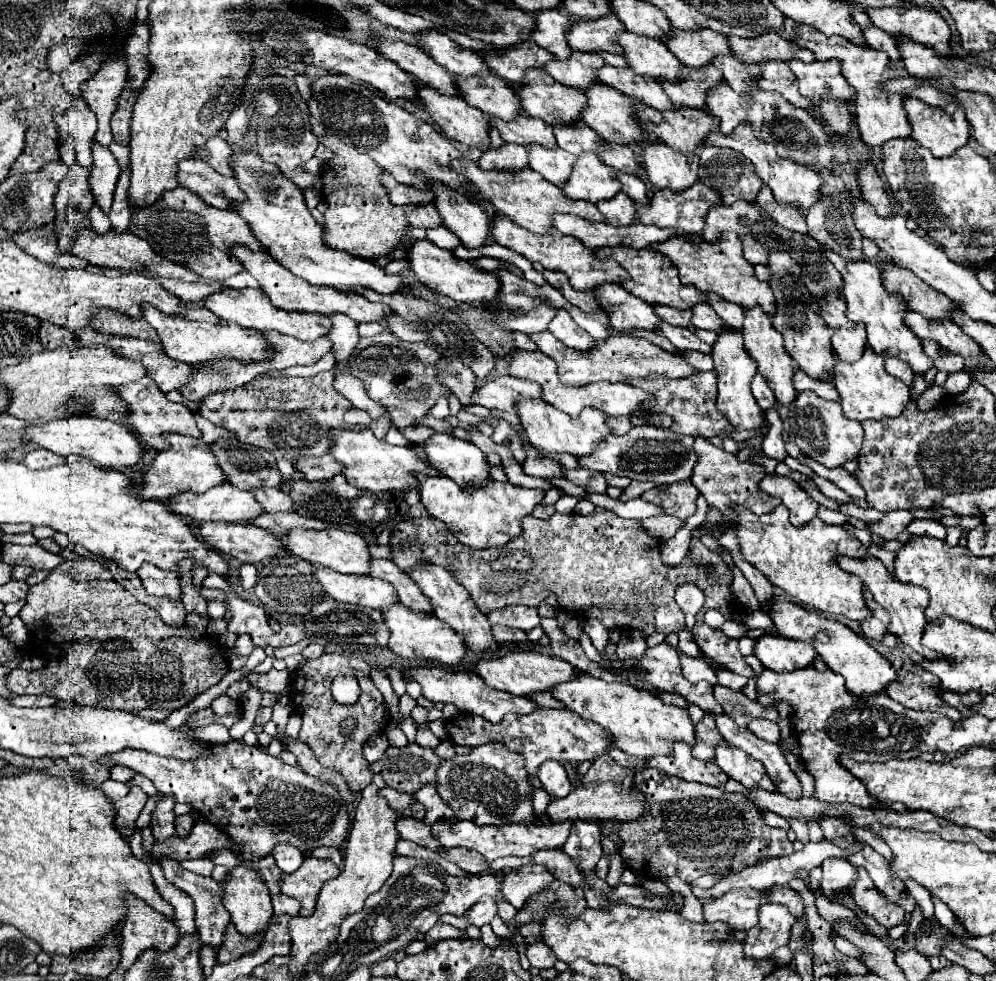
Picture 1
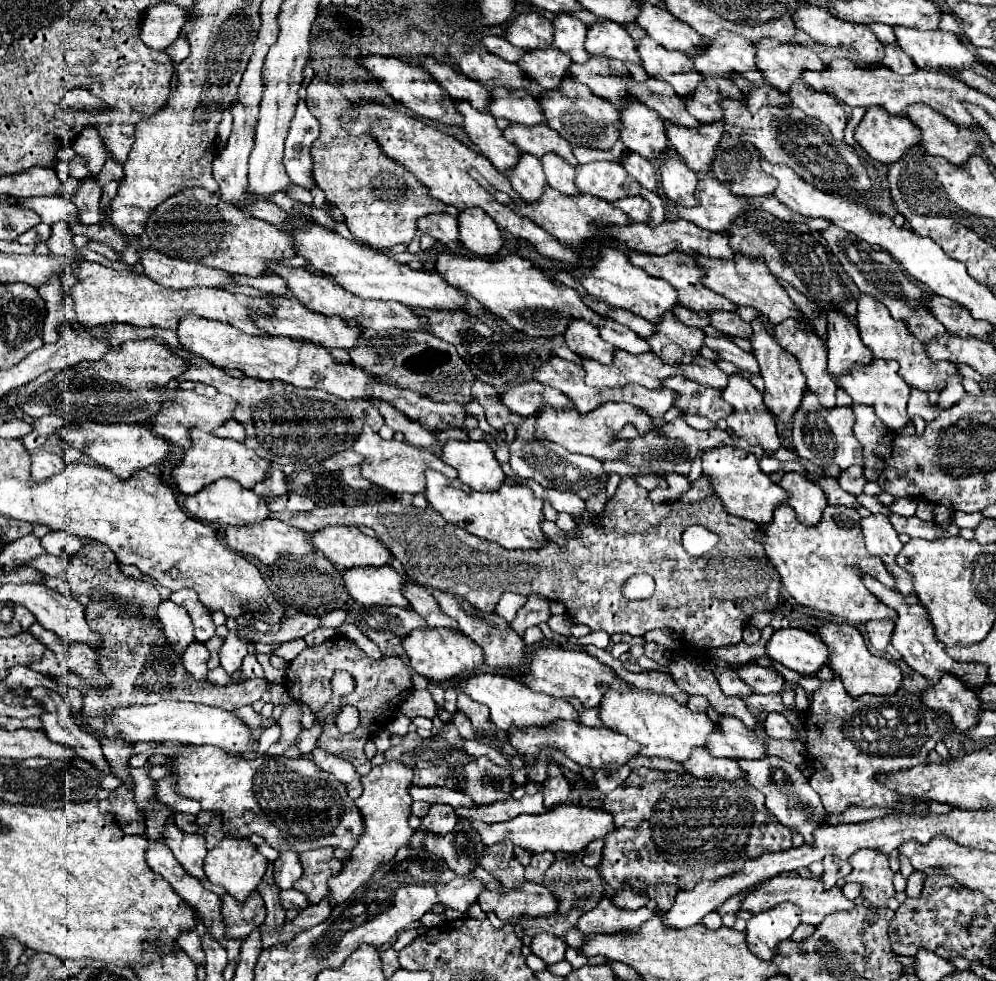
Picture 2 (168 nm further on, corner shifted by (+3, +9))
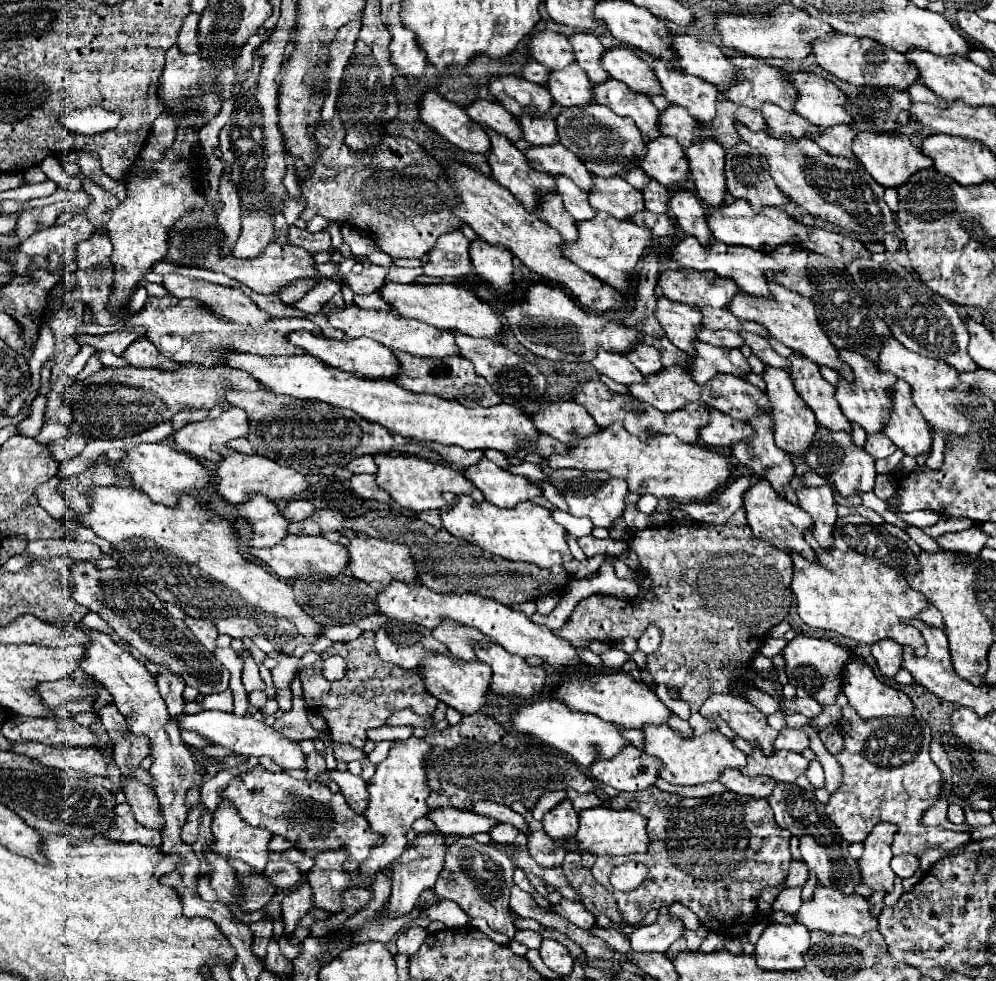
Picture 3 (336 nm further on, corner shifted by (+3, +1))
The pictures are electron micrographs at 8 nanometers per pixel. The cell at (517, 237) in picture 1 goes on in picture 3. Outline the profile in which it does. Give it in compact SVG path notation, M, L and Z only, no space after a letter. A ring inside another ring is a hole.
M659 297L655 315L665 329L667 339L681 351L695 357L693 343L697 341L697 331L703 327L701 311L685 303L675 303L667 297Z

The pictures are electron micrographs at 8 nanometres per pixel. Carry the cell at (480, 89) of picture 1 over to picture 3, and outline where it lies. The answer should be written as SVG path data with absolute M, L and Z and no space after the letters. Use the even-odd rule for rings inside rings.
M527 115L527 119L521 119L521 129L523 129L523 137L525 141L529 141L531 145L555 145L559 143L559 135L557 135L557 125L553 119L537 119Z

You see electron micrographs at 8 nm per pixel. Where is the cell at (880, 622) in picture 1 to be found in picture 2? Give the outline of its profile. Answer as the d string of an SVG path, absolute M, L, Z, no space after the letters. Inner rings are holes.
M875 619L875 621L867 621L865 623L869 641L873 645L873 649L879 655L885 655L885 647L891 641L891 633L893 633L893 621L891 619Z

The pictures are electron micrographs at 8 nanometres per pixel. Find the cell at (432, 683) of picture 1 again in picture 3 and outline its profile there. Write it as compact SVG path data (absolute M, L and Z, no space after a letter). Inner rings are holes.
M539 699L539 703L531 703L531 707L517 707L513 715L513 727L517 733L527 733L539 739L539 743L573 757L583 767L593 765L599 757L613 759L623 747L629 745L617 725L601 721L599 717L589 713L571 711L557 699Z

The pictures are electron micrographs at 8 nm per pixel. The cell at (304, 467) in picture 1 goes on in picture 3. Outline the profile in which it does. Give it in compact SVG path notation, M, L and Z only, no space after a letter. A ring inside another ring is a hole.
M363 455L359 459L353 459L349 465L347 465L349 471L353 473L377 473L377 465L373 461L371 455Z

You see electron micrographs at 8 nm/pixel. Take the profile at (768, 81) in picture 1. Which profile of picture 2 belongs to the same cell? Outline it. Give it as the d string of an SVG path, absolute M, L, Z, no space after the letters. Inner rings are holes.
M797 79L787 91L787 97L793 105L801 107L809 117L823 121L835 139L843 139L847 113L841 107L841 103L835 101L831 95L823 91L813 91L811 87L807 87L803 79Z

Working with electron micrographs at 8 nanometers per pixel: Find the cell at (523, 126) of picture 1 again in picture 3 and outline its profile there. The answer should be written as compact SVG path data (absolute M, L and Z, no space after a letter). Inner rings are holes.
M561 143L557 145L543 145L543 147L531 147L525 151L527 159L531 159L531 165L537 167L537 171L549 173L549 175L565 175L577 187L583 191L593 189L593 175L587 171L587 167L577 159L575 153L571 153Z

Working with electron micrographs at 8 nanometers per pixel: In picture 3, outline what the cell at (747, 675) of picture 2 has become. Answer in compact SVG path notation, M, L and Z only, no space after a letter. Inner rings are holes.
M795 697L793 701L783 699L781 707L787 709L787 715L791 715L791 713L803 713L809 719L821 715L821 711L823 711L823 707L819 703L815 703L815 699L799 699L799 697Z

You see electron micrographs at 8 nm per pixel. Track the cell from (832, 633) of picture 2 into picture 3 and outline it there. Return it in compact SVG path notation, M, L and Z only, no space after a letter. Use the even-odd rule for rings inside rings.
M857 657L851 659L843 671L843 693L861 719L913 715L913 701L905 693L883 685L871 667Z

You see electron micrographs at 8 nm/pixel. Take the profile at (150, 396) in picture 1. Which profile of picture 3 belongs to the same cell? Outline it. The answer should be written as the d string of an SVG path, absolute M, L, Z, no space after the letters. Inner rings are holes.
M225 407L217 419L203 419L197 423L189 423L173 433L173 441L181 451L205 459L219 461L219 453L213 445L225 445L231 439L249 435L249 417L243 409Z

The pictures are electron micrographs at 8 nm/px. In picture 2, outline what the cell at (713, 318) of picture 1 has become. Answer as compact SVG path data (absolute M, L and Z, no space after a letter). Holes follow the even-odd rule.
M711 311L709 319L711 319L711 325L717 331L723 331L723 333L729 333L729 335L735 335L735 337L745 337L745 339L751 335L751 325L747 321L743 321L737 313Z

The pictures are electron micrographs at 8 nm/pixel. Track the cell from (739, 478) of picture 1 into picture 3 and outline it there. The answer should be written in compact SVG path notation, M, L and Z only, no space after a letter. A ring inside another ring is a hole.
M759 481L755 487L751 487L745 493L745 511L747 511L747 523L753 529L753 535L759 539L765 539L765 543L771 543L775 549L779 551L787 551L787 553L799 553L805 559L815 561L815 551L811 549L811 545L805 541L805 531L813 529L813 521L811 515L805 513L801 507L791 505L787 499L779 497L773 487L769 483Z

